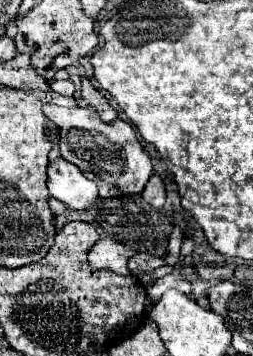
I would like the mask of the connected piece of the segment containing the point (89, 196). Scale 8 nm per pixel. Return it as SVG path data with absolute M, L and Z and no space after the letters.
M64 158L52 160L48 164L46 186L50 190L50 196L68 208L84 210L98 200L98 186Z

